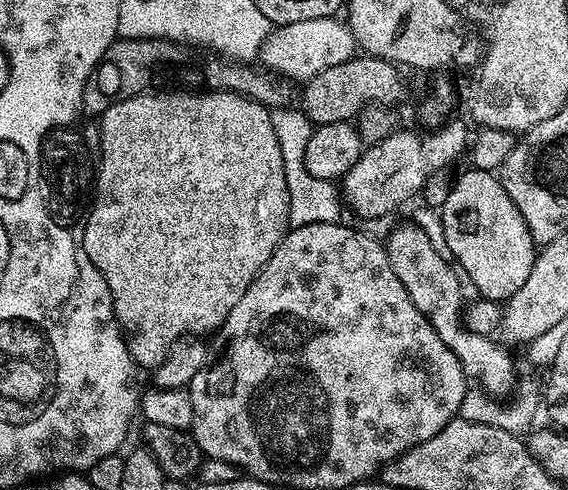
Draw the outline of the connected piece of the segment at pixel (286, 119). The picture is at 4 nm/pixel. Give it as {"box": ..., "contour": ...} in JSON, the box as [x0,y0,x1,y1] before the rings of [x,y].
{"box":[270,107,345,229],"contour":[[[277,107],[270,112],[270,122],[277,136],[278,147],[281,149],[282,162],[285,163],[287,189],[290,195],[288,226],[300,229],[317,222],[340,222],[345,207],[338,186],[334,182],[319,180],[309,175],[304,167],[305,148],[308,147],[314,126],[302,110],[295,111],[291,108]]]}

